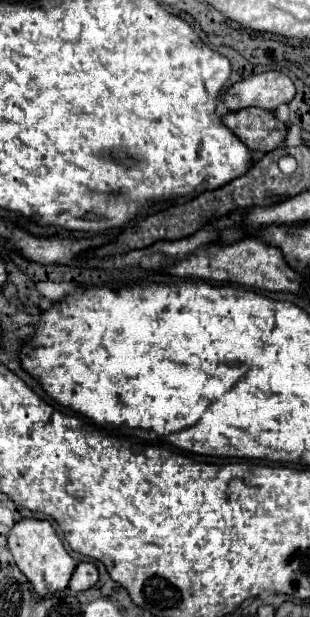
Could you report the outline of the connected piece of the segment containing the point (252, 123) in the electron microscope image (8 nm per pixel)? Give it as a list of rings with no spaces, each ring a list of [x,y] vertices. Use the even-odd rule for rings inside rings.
[[[248,107],[222,117],[222,123],[248,147],[262,153],[274,151],[286,139],[286,125],[272,111]]]

